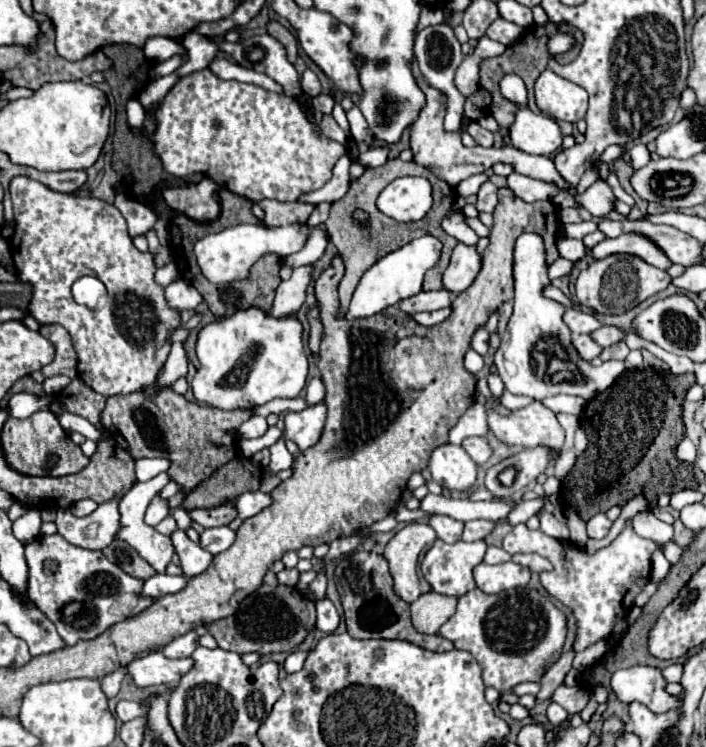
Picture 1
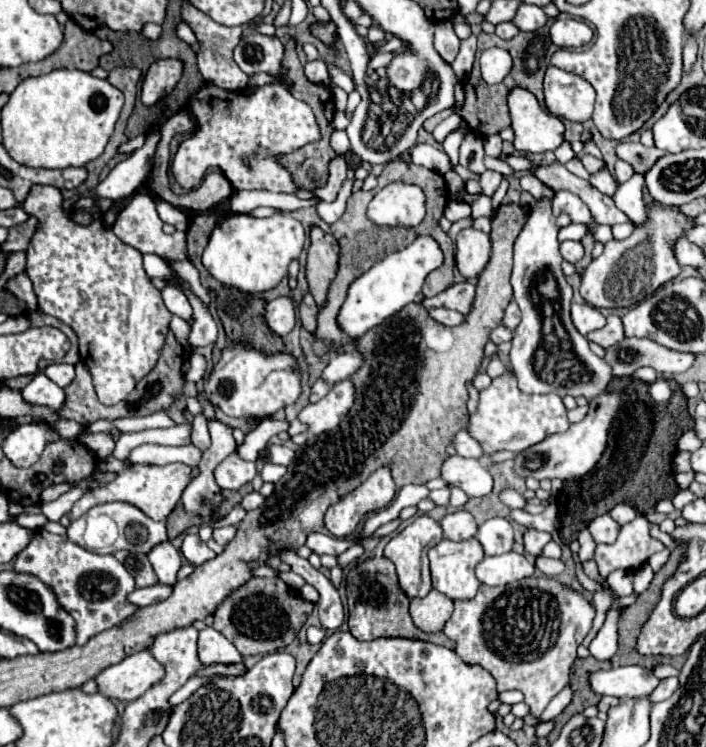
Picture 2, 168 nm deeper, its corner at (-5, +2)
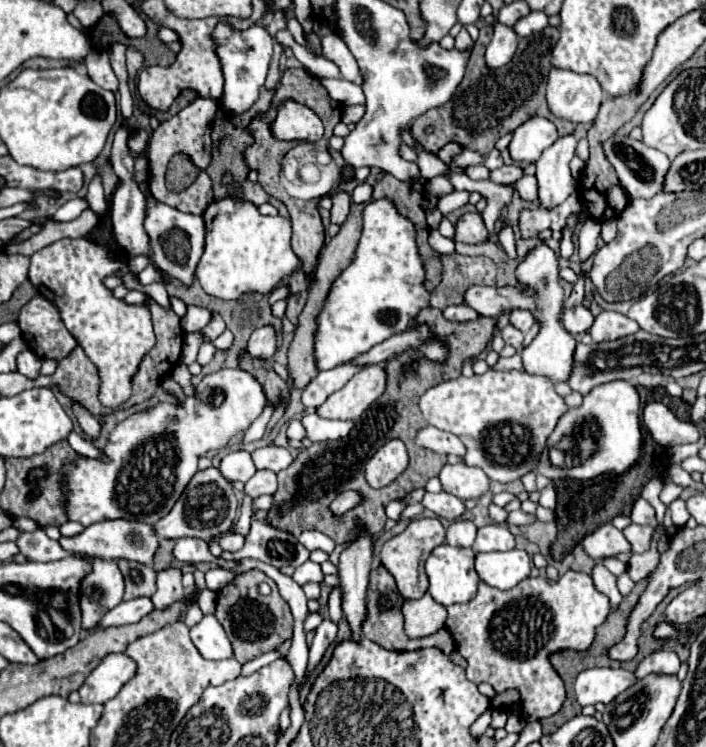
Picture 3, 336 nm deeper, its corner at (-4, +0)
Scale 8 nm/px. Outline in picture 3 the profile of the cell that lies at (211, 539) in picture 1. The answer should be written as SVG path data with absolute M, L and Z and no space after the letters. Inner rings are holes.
M226 532L226 534L222 534L222 536L218 538L218 542L220 542L222 550L234 552L234 550L240 550L240 548L242 548L244 536L242 536L242 534L236 534L236 532Z

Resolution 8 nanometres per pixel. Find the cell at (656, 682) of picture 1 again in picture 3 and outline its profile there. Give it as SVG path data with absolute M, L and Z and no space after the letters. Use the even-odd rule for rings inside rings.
M588 668L576 678L576 698L582 706L604 702L608 704L638 678L622 668Z

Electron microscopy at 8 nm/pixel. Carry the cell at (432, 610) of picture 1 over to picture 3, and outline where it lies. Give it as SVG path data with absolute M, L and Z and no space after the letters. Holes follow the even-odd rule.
M428 592L418 600L406 600L404 602L404 630L410 638L424 638L440 628L444 628L446 622L446 608L438 604Z

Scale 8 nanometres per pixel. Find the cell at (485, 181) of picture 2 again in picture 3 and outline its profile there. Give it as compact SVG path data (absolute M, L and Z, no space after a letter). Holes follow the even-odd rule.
M502 166L490 172L492 182L502 182L502 184L514 184L522 176L522 168L518 166Z

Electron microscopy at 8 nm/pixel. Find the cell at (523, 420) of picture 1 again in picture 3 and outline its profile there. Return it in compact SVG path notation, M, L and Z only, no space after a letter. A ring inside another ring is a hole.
M488 370L482 376L460 376L456 380L448 380L430 388L420 398L420 410L428 424L452 432L464 442L464 446L468 448L464 462L468 466L480 466L488 474L488 478L506 484L536 468L536 462L546 446L546 438L556 428L558 420L568 412L568 406L564 398L556 394L552 382L544 376L530 376L524 370Z

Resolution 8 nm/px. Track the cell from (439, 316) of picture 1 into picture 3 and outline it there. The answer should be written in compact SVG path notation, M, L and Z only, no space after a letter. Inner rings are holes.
M460 304L460 306L448 306L442 314L444 314L444 318L448 322L470 322L470 320L478 318L478 314L472 308L464 306L464 304Z

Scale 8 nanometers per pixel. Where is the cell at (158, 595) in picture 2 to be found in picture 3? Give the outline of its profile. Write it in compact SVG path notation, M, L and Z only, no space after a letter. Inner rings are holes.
M140 596L134 600L124 600L116 608L112 608L98 624L98 628L108 628L108 626L122 626L122 624L132 624L144 618L154 610L154 604L150 598Z

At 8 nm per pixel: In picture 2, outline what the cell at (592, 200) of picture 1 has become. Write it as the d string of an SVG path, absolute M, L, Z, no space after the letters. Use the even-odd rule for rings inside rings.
M559 190L559 192L555 194L553 214L555 214L555 216L567 214L573 224L587 224L587 222L591 220L591 214L589 214L585 202L583 202L577 194L567 192L567 190Z

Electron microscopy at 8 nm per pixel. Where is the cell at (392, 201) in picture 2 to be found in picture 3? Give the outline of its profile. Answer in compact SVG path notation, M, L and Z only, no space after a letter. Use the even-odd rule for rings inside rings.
M390 198L368 202L364 208L364 230L356 250L356 258L334 282L328 294L328 300L324 304L324 310L318 316L318 332L316 332L316 346L314 346L318 368L328 370L328 368L340 366L356 358L358 354L370 350L374 344L380 344L382 340L398 332L404 332L410 320L422 308L428 306L430 294L424 288L424 278L426 278L426 268L418 252L414 222L402 216Z

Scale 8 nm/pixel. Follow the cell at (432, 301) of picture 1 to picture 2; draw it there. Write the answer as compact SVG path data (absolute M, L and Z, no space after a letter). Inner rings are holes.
M465 280L465 282L449 286L447 290L443 290L441 294L437 294L433 298L425 298L423 304L425 304L425 308L443 306L443 308L457 310L461 314L469 314L471 306L473 306L473 300L475 300L475 284Z

